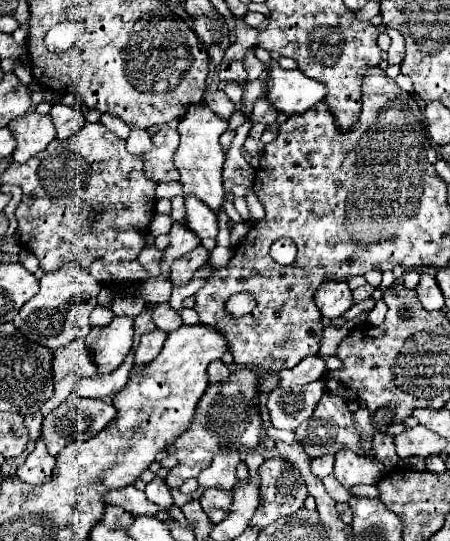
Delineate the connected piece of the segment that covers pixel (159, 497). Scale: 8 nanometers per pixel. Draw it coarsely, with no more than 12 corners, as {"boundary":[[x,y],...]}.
{"boundary":[[161,476],[147,484],[145,494],[159,508],[173,504]]}

